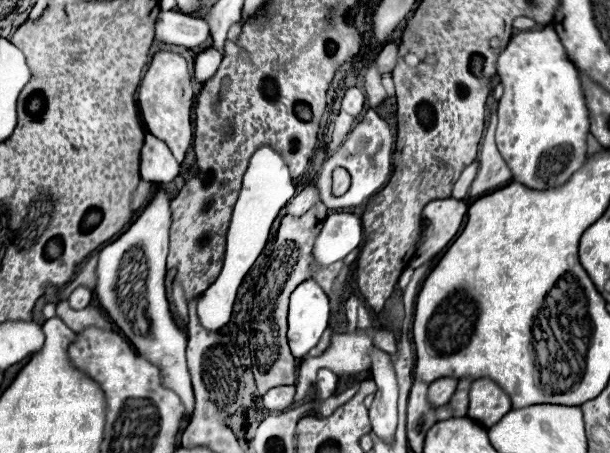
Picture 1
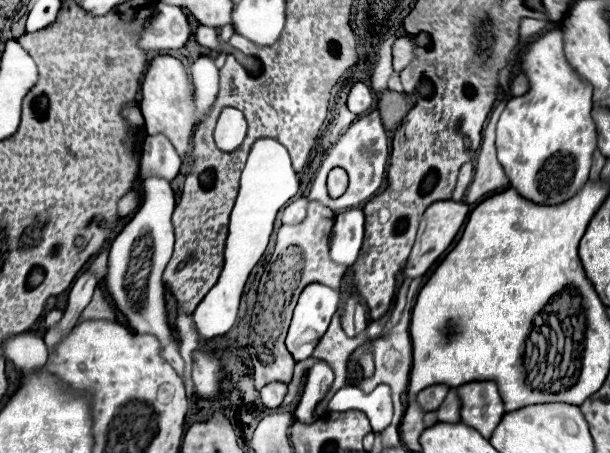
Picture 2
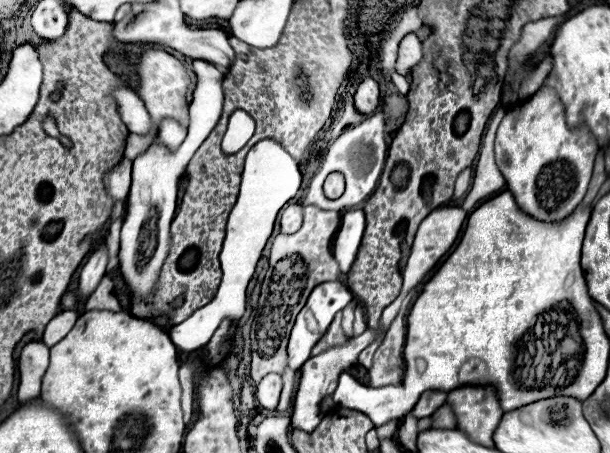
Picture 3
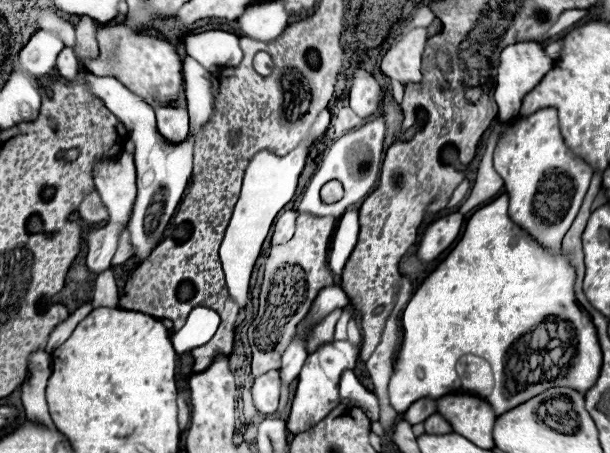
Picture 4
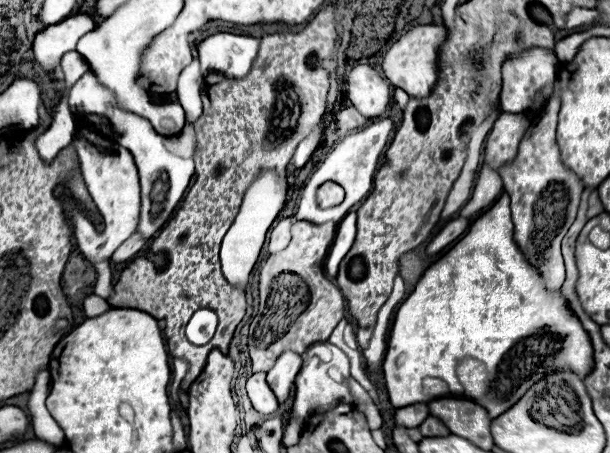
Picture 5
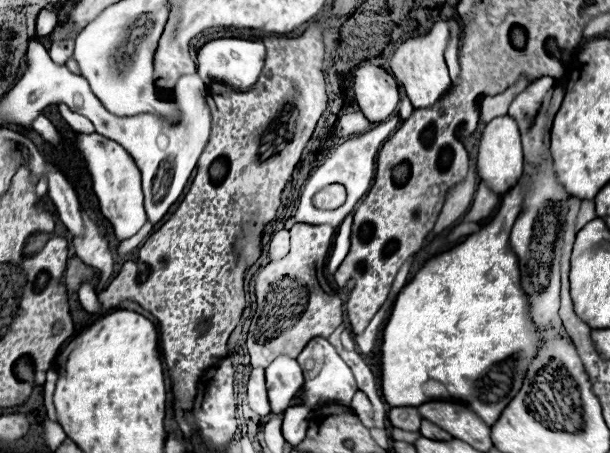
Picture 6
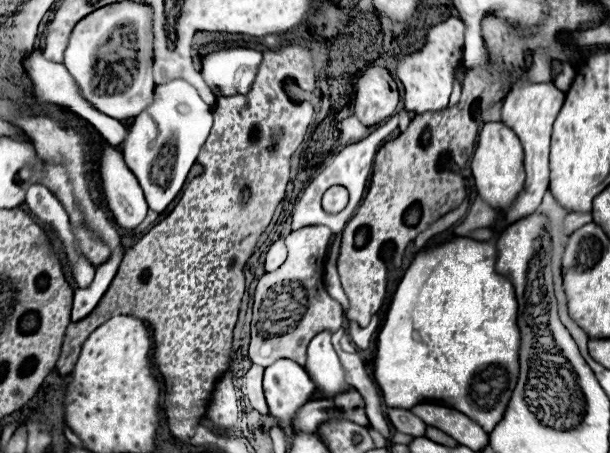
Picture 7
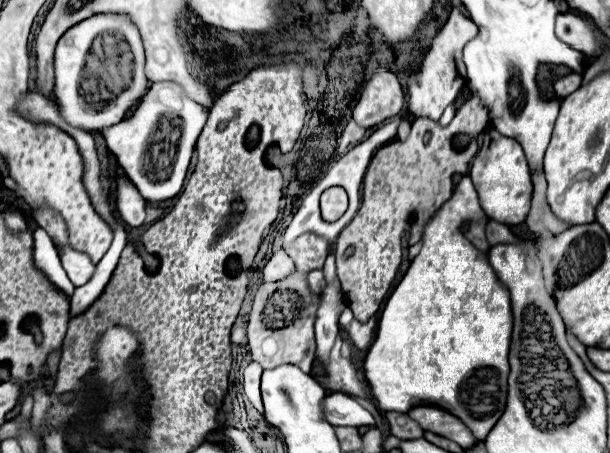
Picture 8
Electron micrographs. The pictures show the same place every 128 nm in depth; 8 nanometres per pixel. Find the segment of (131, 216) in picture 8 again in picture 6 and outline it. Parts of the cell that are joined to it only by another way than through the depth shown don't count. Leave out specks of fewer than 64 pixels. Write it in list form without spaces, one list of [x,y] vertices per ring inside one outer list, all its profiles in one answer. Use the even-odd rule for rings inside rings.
[[[78,134],[76,144],[88,164],[88,172],[94,182],[94,192],[98,196],[100,210],[110,220],[116,238],[126,240],[134,236],[146,222],[144,198],[140,188],[140,170],[136,168],[134,160],[126,154],[126,150],[120,144],[114,144],[112,140],[106,140],[100,134]]]

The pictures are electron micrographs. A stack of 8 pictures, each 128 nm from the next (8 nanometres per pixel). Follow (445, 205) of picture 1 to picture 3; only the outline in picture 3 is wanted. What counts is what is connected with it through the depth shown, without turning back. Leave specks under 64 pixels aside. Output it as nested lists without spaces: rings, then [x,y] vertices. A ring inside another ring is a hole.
[[[438,208],[438,210],[434,210],[432,214],[428,214],[428,216],[422,220],[422,224],[420,224],[420,228],[418,228],[412,244],[412,254],[410,254],[408,264],[406,264],[406,270],[404,270],[404,274],[402,274],[402,278],[404,278],[404,282],[402,282],[402,292],[400,292],[400,296],[394,300],[394,304],[386,306],[384,312],[382,312],[382,318],[380,318],[380,330],[382,330],[382,332],[386,332],[386,330],[390,328],[390,322],[394,320],[394,316],[396,316],[396,312],[398,312],[398,308],[400,308],[404,296],[406,296],[406,292],[410,292],[410,290],[434,268],[434,264],[452,248],[452,244],[456,242],[458,234],[460,234],[460,230],[462,230],[462,224],[464,224],[466,216],[468,216],[468,212],[462,212],[462,208]],[[366,330],[364,334],[360,334],[360,336],[356,336],[356,338],[350,338],[350,340],[344,342],[342,346],[332,346],[332,348],[328,348],[326,352],[318,354],[318,356],[312,356],[312,358],[302,366],[302,380],[300,380],[300,386],[298,386],[298,392],[296,392],[296,398],[294,398],[294,406],[292,406],[292,408],[294,408],[292,428],[312,432],[312,430],[320,424],[320,420],[322,420],[320,402],[322,402],[326,396],[332,396],[332,394],[334,394],[340,372],[344,372],[346,368],[352,368],[352,366],[358,362],[358,354],[374,340],[376,334],[378,334],[376,330]]]

